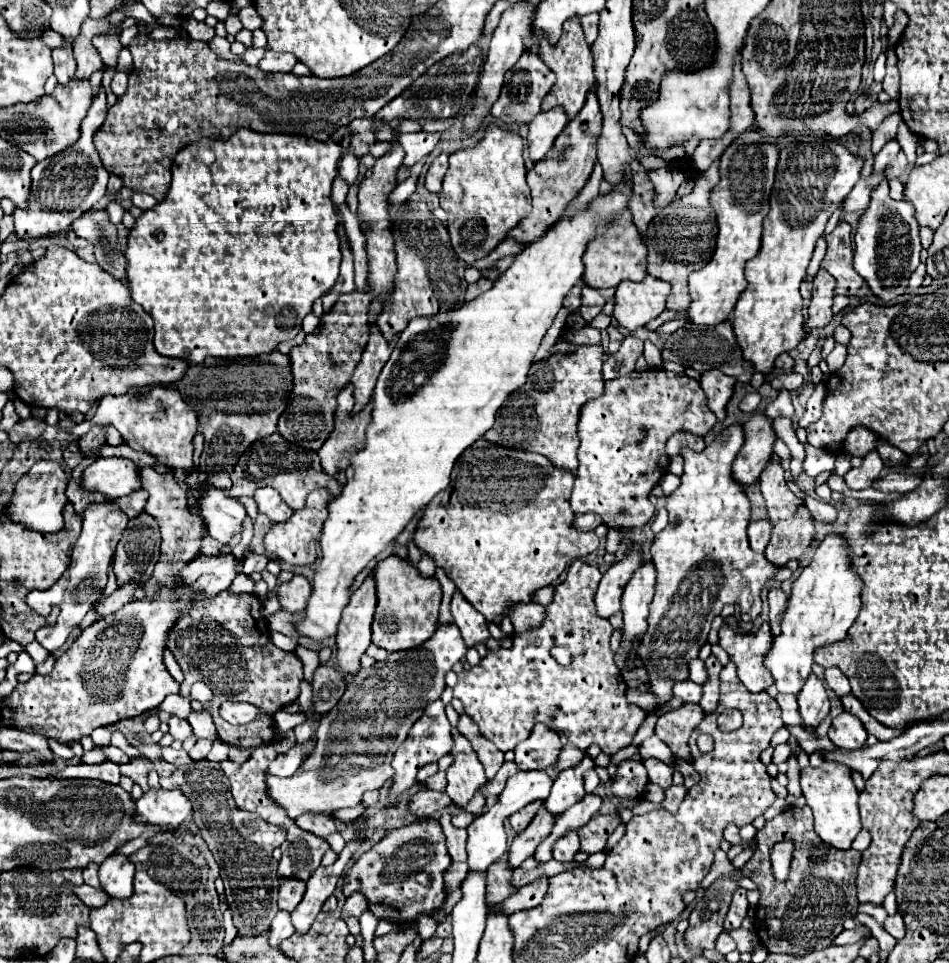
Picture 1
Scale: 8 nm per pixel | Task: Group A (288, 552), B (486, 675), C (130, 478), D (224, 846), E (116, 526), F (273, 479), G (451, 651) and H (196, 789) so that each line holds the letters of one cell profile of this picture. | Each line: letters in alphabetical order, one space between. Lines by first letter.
A
B
C
D H
E
F
G

